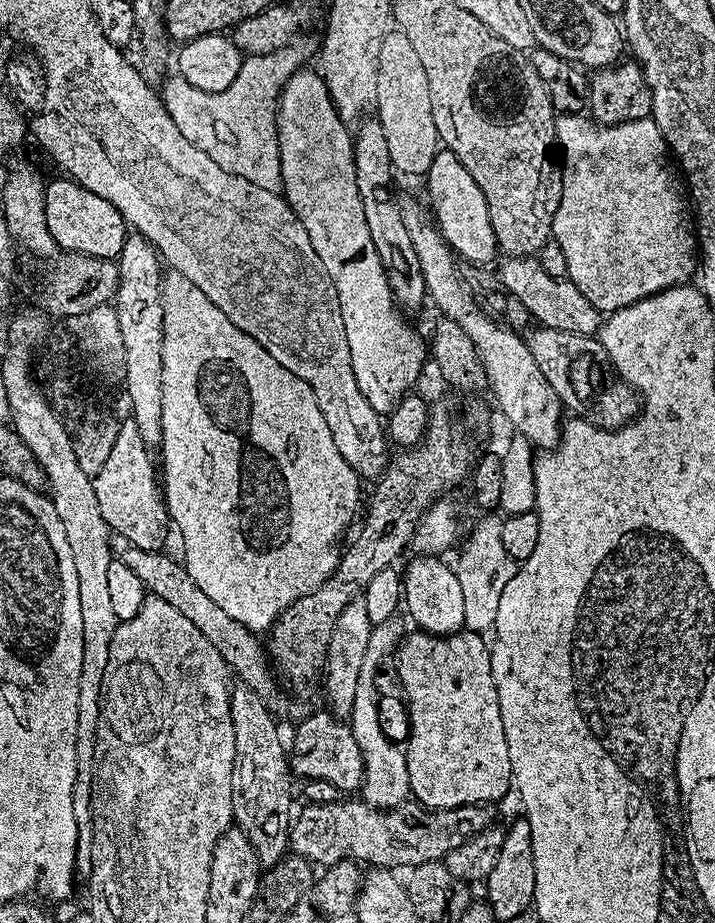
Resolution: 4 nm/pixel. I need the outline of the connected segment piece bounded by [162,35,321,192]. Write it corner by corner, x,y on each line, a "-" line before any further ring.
305,35
286,48
261,56
245,55
234,82
220,93
196,89
183,76
169,75
162,84
162,99
178,130
204,148
218,166
272,192
280,192
280,143
276,137
278,101
284,86
308,59
317,55
321,37

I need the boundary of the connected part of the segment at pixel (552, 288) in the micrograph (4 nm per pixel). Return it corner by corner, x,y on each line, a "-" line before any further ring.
509,256
501,259
499,264
500,280
504,283
501,284
503,291
507,292
509,296
518,298
518,302
522,302
522,306
526,306
529,317
537,325
566,330
583,336
599,333
602,327
600,309
593,306
590,298
586,298
586,294
582,294
582,290
578,290
578,286
574,286
571,280
550,278
550,274
546,274
546,270
542,270
540,261
536,258

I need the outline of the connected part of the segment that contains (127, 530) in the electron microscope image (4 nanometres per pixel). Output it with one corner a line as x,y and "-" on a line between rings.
128,418
116,429
114,447
110,449
102,470
92,481
94,494
98,496
98,510
112,532
122,534
134,546
141,550
161,551
168,540
170,517
168,505
164,503
161,481
158,479
158,468
152,465
149,445
142,442
138,426

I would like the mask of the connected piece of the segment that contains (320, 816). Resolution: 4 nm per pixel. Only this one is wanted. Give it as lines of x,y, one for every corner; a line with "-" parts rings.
344,798
338,804
309,803
305,807
301,812
299,809
292,821
290,848
316,866
348,861
389,870
411,870
426,862
443,860
450,850
470,842
474,834
482,834
482,830
494,824
493,809
487,804
433,810
416,802
405,802
399,808
385,810
373,808
360,798

